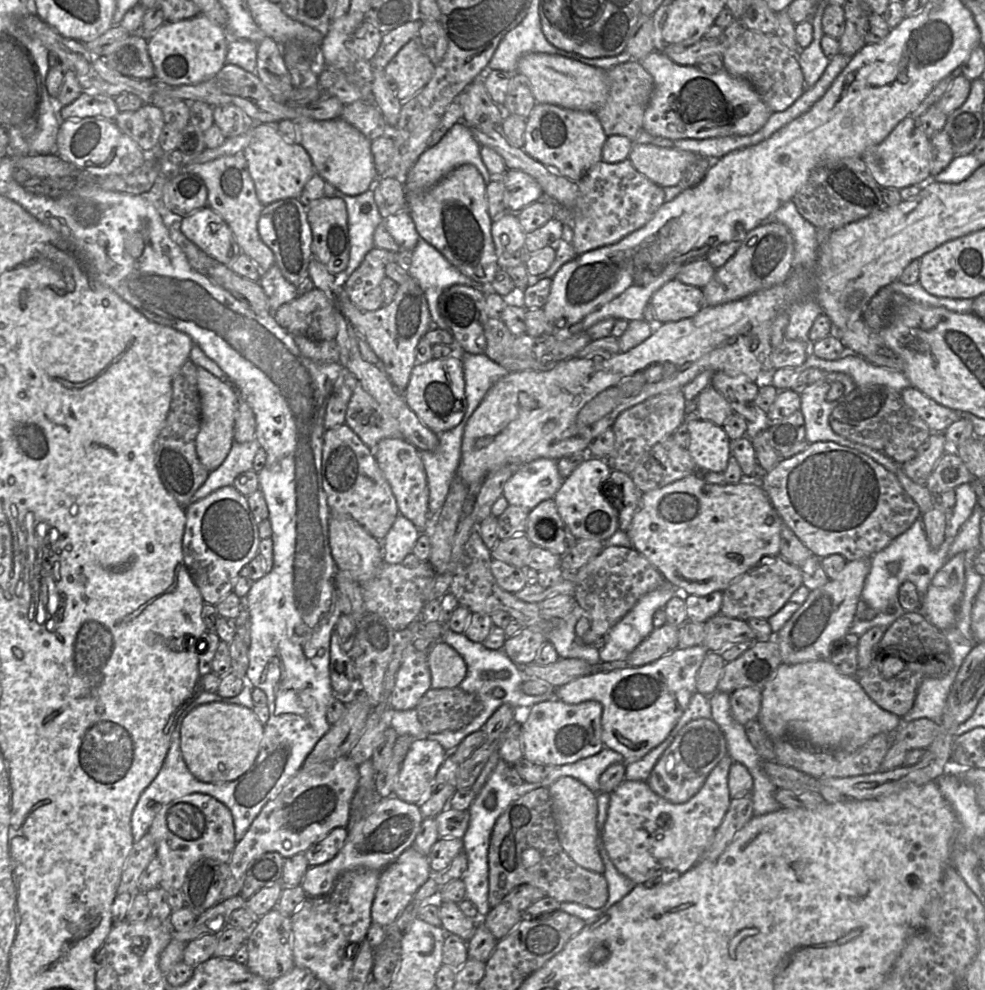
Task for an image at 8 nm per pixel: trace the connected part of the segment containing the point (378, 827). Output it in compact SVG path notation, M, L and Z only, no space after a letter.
M392 795L377 799L364 818L354 824L339 853L330 861L310 866L300 884L307 896L319 897L332 891L339 876L349 870L382 871L412 846L424 818L419 804L405 802Z

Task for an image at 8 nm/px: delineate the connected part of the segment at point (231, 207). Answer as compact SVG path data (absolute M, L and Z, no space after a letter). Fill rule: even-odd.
M243 152L223 156L203 164L188 164L183 167L171 164L169 172L161 173L172 175L173 178L180 174L199 175L207 187L208 207L216 211L229 225L241 252L251 258L262 272L268 271L276 264L274 253L261 240L259 235L258 222L264 206L257 197Z

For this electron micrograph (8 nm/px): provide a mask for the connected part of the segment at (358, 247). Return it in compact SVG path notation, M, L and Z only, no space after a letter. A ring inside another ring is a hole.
M326 182L325 196L341 198L346 204L350 255L347 268L339 279L346 280L359 267L365 255L375 248L374 231L384 219L380 215L372 189L356 196L349 196ZM364 204L370 206L370 210L366 213L361 210Z

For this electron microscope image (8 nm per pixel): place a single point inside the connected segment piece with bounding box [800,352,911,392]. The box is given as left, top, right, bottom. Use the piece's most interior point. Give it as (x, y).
(863, 373)

